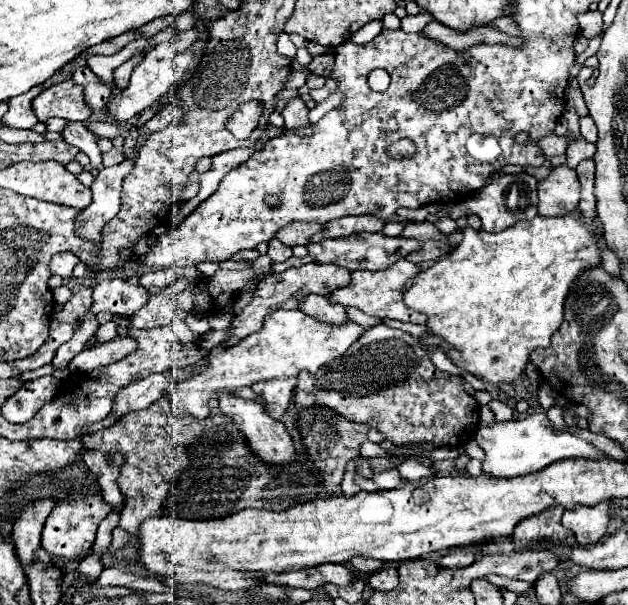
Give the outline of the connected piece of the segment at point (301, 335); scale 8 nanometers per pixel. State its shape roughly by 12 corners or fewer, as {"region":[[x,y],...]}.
{"region":[[277,309],[201,373],[171,405],[207,417],[213,395],[315,373],[367,329]]}

